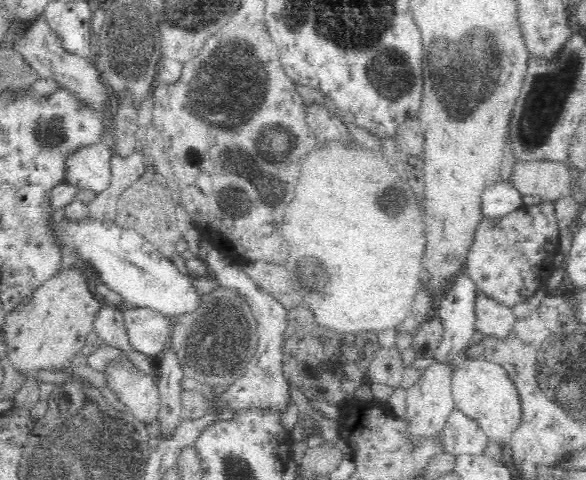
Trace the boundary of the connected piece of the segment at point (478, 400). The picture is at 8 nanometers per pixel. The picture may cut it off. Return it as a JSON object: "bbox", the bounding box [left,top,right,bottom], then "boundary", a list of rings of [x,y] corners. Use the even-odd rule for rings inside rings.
{"bbox":[451,357,522,444],"boundary":[[[461,357],[456,362],[456,371],[451,373],[451,394],[453,404],[466,415],[474,418],[482,430],[486,431],[486,436],[490,440],[495,440],[506,444],[516,431],[516,427],[522,423],[522,405],[520,405],[520,395],[515,383],[510,379],[510,374],[501,365],[490,360],[477,357]],[[468,369],[468,375],[476,375],[478,379],[466,379],[466,373],[460,371]]]}

